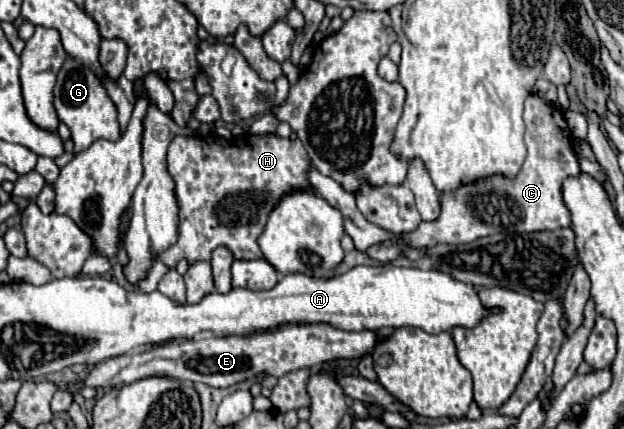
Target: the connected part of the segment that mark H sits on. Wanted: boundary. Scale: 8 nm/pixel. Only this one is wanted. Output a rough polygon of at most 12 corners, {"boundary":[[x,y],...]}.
{"boundary":[[174,137],[178,241],[154,259],[258,259],[302,143]]}

